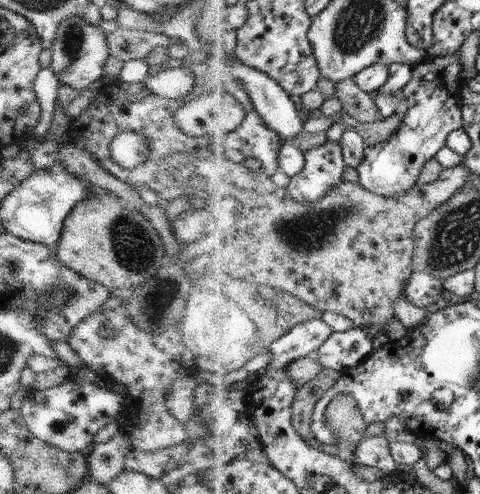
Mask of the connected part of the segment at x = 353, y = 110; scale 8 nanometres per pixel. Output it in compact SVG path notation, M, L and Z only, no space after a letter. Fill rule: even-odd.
M355 78L336 84L333 97L338 98L348 115L361 123L375 123L381 120L375 94L366 92Z

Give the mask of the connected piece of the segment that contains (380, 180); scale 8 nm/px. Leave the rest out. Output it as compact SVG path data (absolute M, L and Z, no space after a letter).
M461 52L450 54L450 56L428 57L425 62L416 65L412 80L403 90L404 100L410 102L410 110L404 118L400 130L388 140L378 146L365 149L365 159L357 168L360 172L360 182L371 191L384 196L399 196L406 190L412 190L421 180L425 166L433 158L437 158L438 153L449 144L449 136L454 131L462 129L464 117L462 116L462 90L464 82L460 77L462 72Z

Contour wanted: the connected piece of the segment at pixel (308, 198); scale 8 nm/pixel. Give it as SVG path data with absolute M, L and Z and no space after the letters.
M341 142L326 144L306 152L306 166L292 178L289 187L292 198L302 202L316 202L328 196L328 192L342 183L346 160Z

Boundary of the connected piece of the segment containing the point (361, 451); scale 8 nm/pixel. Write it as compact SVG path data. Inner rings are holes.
M384 434L376 437L368 437L362 440L356 450L356 463L374 466L382 470L385 476L400 469L400 465L392 456L390 440Z

